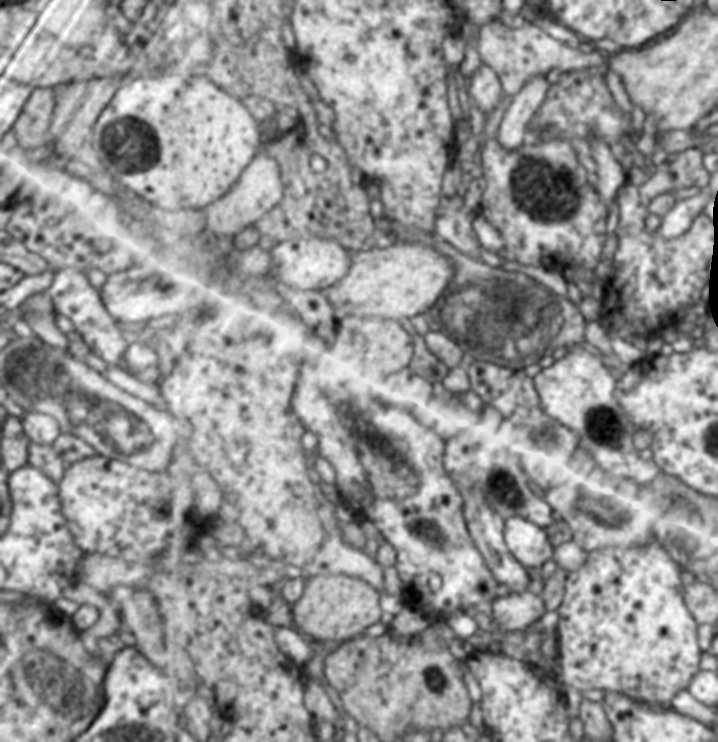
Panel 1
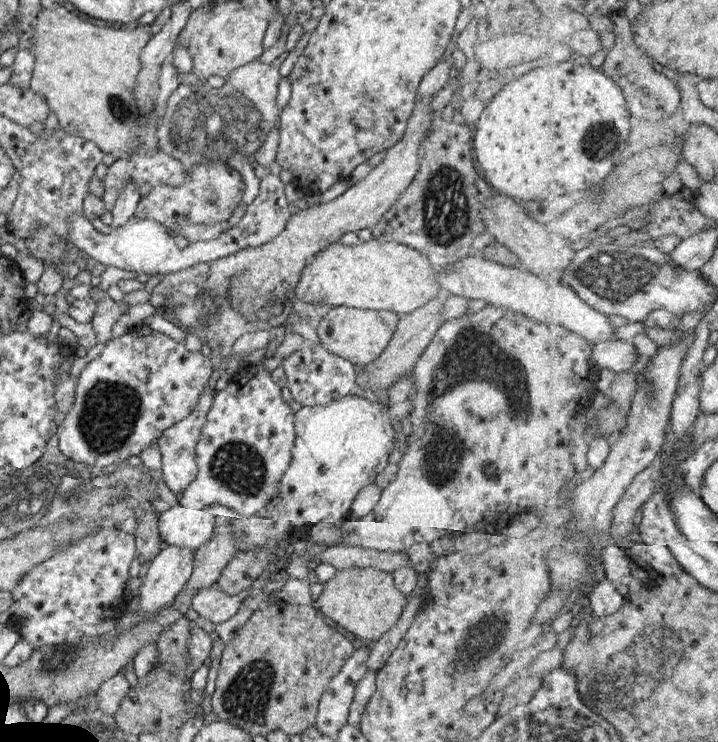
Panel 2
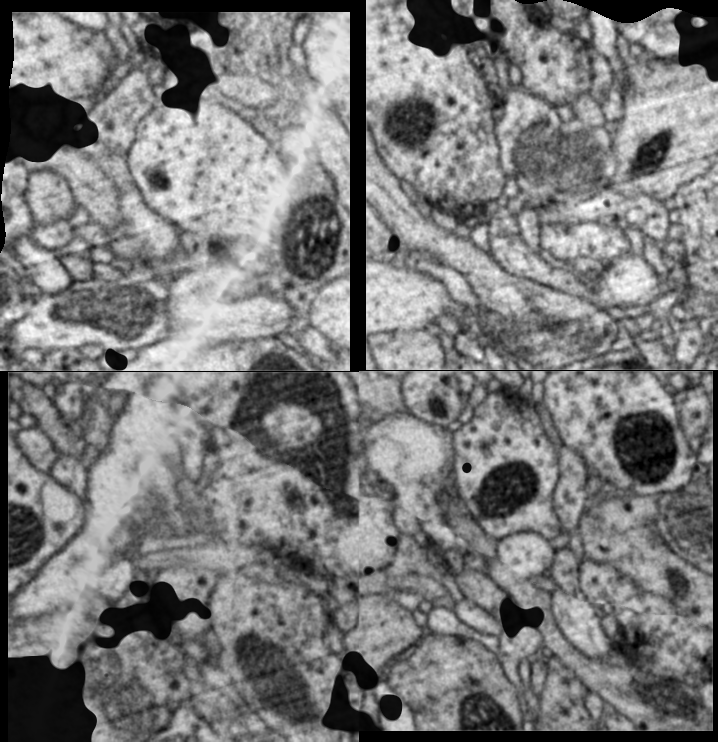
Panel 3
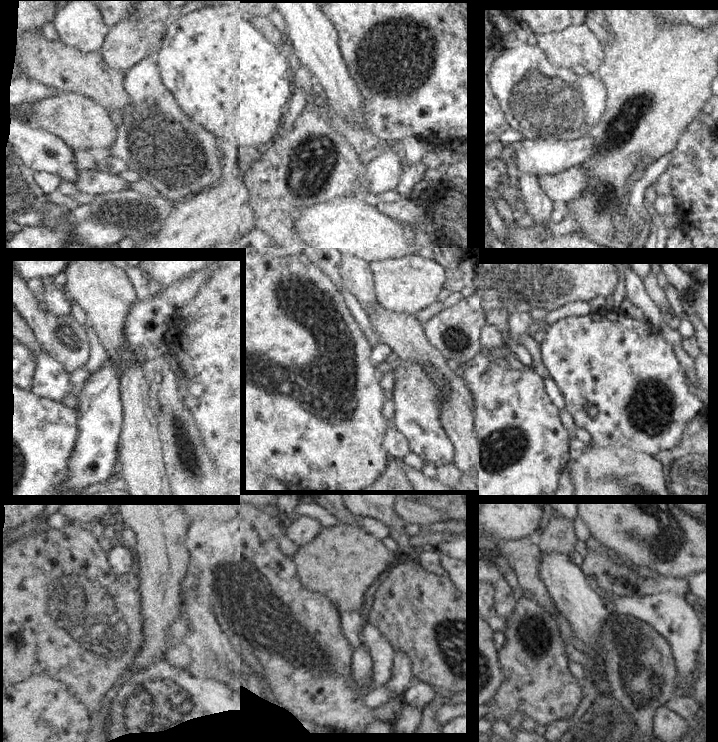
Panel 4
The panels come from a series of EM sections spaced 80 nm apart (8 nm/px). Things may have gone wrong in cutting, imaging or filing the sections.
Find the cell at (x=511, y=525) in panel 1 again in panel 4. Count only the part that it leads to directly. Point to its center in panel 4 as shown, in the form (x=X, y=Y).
(x=513, y=517)

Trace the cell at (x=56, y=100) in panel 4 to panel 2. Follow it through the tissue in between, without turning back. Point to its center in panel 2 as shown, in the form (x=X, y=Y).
(x=705, y=151)

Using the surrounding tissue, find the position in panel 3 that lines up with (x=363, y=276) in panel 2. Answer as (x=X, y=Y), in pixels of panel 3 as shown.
(x=409, y=299)

